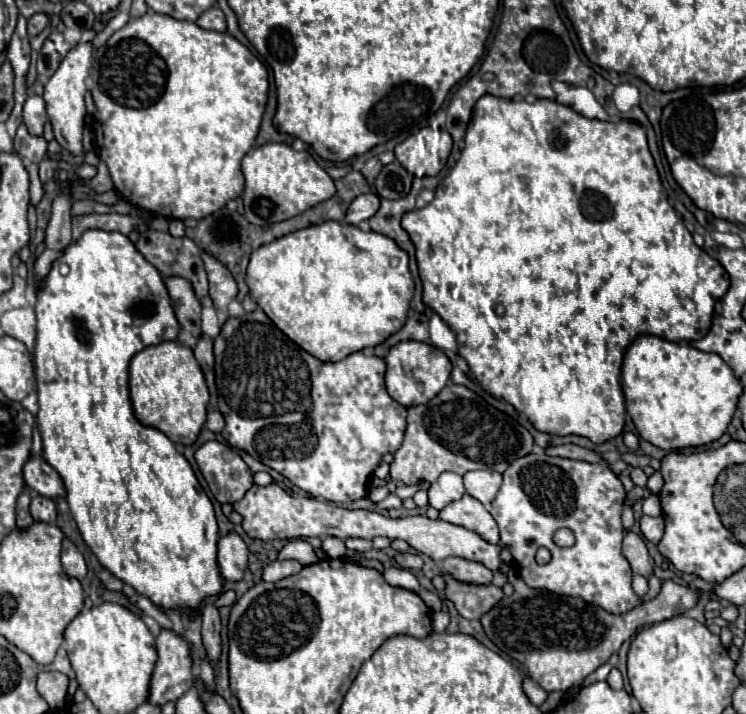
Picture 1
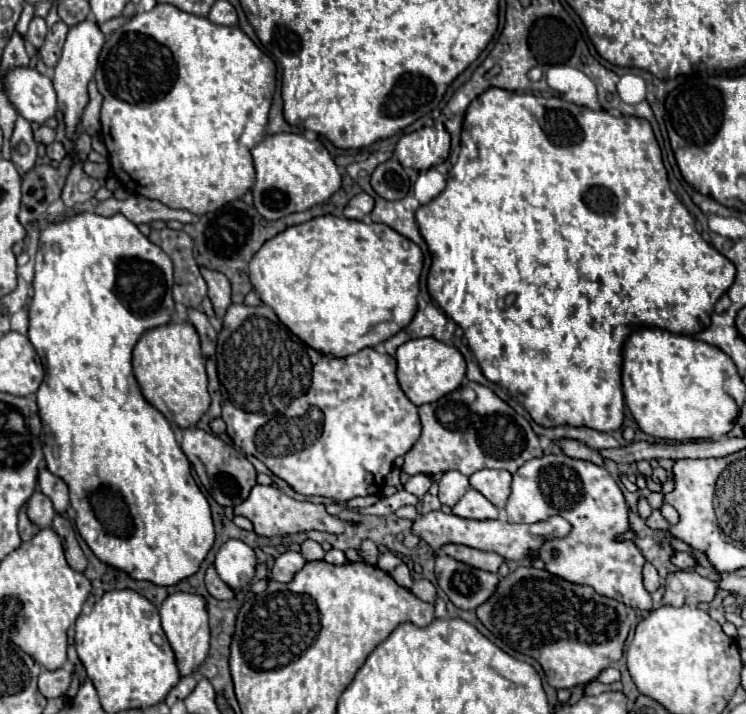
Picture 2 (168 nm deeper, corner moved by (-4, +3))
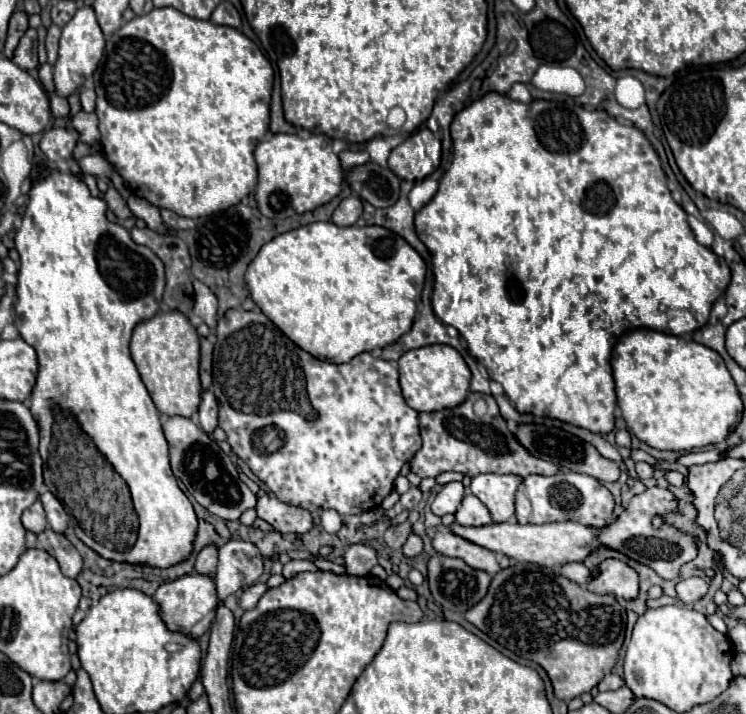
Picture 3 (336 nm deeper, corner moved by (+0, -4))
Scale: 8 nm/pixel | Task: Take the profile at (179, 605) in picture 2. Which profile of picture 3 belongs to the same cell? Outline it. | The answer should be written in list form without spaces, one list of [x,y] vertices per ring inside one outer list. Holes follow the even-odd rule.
[[[194,574],[194,576],[182,576],[180,580],[162,584],[154,596],[158,608],[160,608],[160,618],[166,622],[168,630],[172,632],[184,632],[190,638],[202,636],[210,624],[214,622],[218,598],[216,598],[216,588],[214,580]]]

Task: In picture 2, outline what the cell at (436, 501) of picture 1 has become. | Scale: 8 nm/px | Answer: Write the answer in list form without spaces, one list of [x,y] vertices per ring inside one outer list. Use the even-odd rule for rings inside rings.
[[[446,471],[440,479],[440,491],[438,491],[438,497],[444,505],[448,507],[454,507],[462,495],[468,491],[468,477],[462,475],[460,471]]]

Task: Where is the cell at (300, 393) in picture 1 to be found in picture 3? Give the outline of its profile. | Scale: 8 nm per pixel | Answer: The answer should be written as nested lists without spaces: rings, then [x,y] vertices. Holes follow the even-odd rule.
[[[236,308],[228,310],[218,320],[216,336],[218,336],[218,342],[216,342],[216,348],[214,348],[214,394],[220,402],[218,426],[226,432],[228,444],[232,446],[232,452],[238,458],[242,458],[250,466],[250,470],[286,504],[300,506],[300,508],[310,510],[310,512],[332,508],[338,514],[362,514],[366,510],[372,510],[372,508],[380,506],[382,498],[392,492],[394,478],[398,476],[400,468],[422,446],[420,430],[418,430],[418,412],[412,410],[402,398],[402,392],[400,392],[400,386],[398,386],[396,364],[390,364],[382,358],[374,358],[374,356],[370,356],[370,352],[362,352],[346,364],[332,364],[332,362],[318,360],[318,358],[310,356],[308,352],[304,352],[302,348],[298,348],[288,336],[284,336],[272,324],[272,320],[268,320],[260,310],[256,310],[256,312],[254,310],[246,312],[246,310],[236,310]]]

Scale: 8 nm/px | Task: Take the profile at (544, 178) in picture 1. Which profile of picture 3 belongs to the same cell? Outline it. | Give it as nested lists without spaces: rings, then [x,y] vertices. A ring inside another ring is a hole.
[[[490,92],[456,114],[452,122],[452,142],[454,160],[450,170],[442,176],[440,188],[432,202],[428,202],[414,216],[418,238],[426,244],[432,258],[432,308],[436,316],[462,334],[462,338],[468,342],[470,354],[488,370],[492,380],[502,384],[506,396],[520,414],[556,418],[596,434],[612,432],[616,392],[610,354],[614,344],[618,338],[622,338],[622,334],[638,328],[684,336],[706,326],[712,304],[726,292],[726,286],[730,284],[730,268],[726,260],[718,258],[710,248],[696,242],[688,226],[688,214],[672,200],[666,186],[666,174],[648,138],[636,126],[622,126],[602,110],[562,106],[548,100],[522,104],[510,100],[504,94]]]

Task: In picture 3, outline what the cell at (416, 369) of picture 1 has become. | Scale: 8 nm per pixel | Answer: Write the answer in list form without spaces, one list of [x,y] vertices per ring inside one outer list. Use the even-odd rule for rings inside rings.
[[[422,346],[408,350],[398,360],[400,388],[404,400],[416,412],[434,412],[442,408],[454,408],[464,402],[470,384],[470,370],[464,358],[452,346]]]

